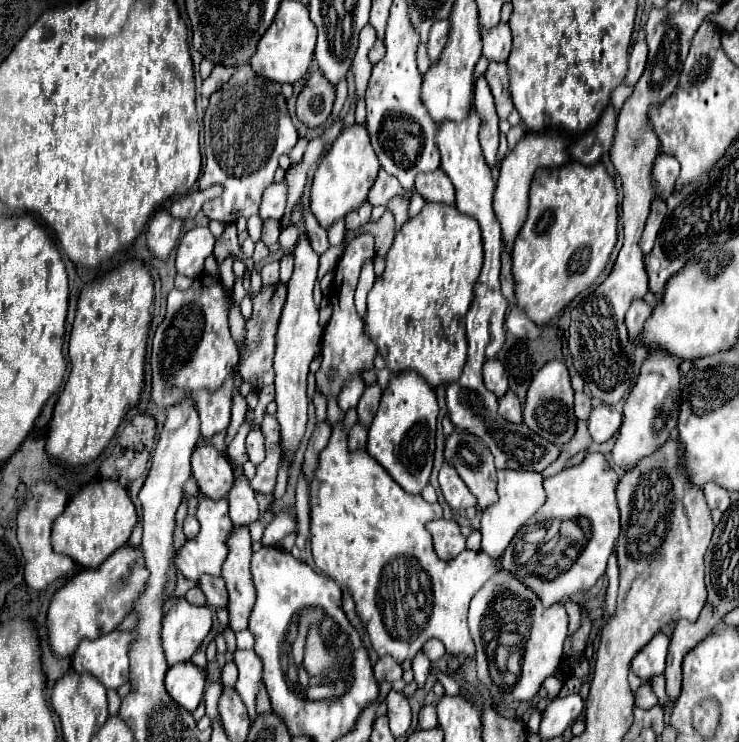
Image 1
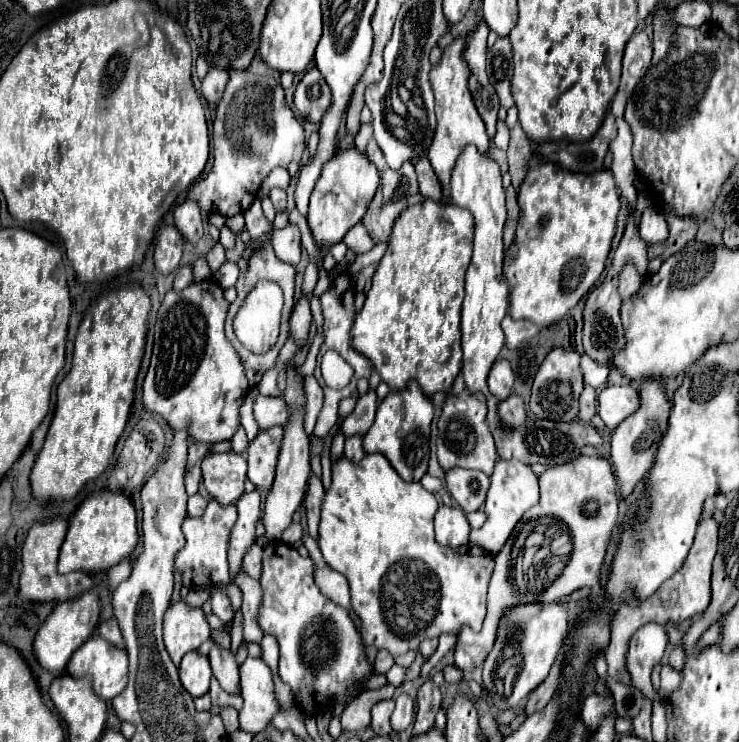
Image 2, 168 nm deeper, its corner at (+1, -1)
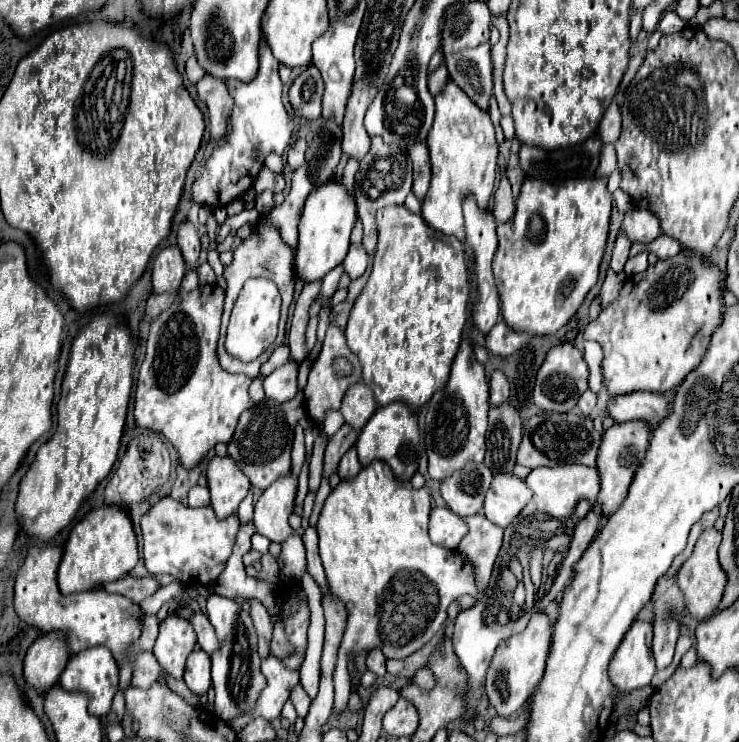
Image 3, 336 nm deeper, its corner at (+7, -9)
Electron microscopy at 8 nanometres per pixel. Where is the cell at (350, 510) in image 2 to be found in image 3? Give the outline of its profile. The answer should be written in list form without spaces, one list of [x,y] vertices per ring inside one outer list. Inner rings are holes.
[[[374,460],[370,466],[362,468],[354,480],[340,482],[338,488],[326,498],[318,520],[320,536],[320,556],[328,576],[330,594],[346,606],[346,630],[338,648],[336,668],[334,668],[334,710],[342,712],[348,704],[352,692],[348,674],[348,654],[356,656],[360,650],[380,648],[386,658],[404,660],[406,656],[420,650],[444,624],[448,616],[448,606],[454,598],[464,594],[480,596],[474,580],[474,570],[470,560],[459,551],[446,550],[436,546],[428,538],[428,510],[430,494],[426,488],[412,488],[408,482],[398,480],[386,462]]]

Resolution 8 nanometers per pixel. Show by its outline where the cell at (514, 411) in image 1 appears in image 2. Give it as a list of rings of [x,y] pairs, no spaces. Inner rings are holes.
[[[510,394],[506,400],[498,404],[498,416],[506,428],[518,428],[526,422],[524,402],[518,394]]]

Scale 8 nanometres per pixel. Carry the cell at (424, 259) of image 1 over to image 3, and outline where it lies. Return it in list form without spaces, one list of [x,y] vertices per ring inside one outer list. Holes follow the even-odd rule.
[[[404,204],[402,206],[386,206],[382,210],[378,210],[376,214],[376,224],[378,224],[378,248],[374,252],[374,264],[372,264],[372,272],[370,272],[370,278],[362,290],[362,294],[356,298],[352,310],[350,310],[350,318],[348,318],[348,326],[346,326],[346,338],[348,338],[348,348],[358,356],[360,360],[360,366],[362,366],[362,378],[366,384],[372,386],[374,390],[374,396],[376,396],[376,404],[378,406],[386,406],[394,400],[402,400],[406,402],[412,410],[424,406],[434,392],[438,392],[444,384],[446,384],[446,378],[450,374],[450,366],[452,366],[452,360],[458,352],[458,346],[460,346],[460,340],[462,340],[462,330],[464,330],[464,324],[466,324],[466,318],[468,318],[468,300],[470,300],[470,284],[468,284],[468,266],[466,266],[466,256],[464,256],[464,248],[462,244],[458,242],[458,238],[454,236],[446,236],[442,232],[436,232],[434,228],[430,228],[424,218],[420,214],[412,214]],[[412,264],[418,264],[418,272],[412,270],[410,266]],[[416,272],[416,278],[418,282],[414,280],[414,274]]]

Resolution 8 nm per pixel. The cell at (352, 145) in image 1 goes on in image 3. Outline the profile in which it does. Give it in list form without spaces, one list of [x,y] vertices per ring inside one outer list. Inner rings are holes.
[[[328,182],[326,186],[320,186],[308,196],[300,220],[298,250],[294,250],[294,270],[300,280],[304,282],[322,280],[332,268],[342,264],[342,260],[348,254],[354,220],[356,220],[356,204],[342,184]]]

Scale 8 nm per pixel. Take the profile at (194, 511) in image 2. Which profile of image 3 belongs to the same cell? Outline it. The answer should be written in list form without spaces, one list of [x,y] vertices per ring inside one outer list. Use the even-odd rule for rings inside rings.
[[[194,486],[188,496],[188,506],[198,508],[198,506],[208,506],[210,504],[210,490],[208,486]]]

